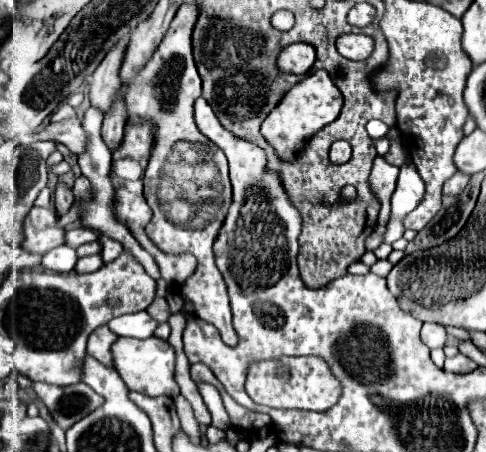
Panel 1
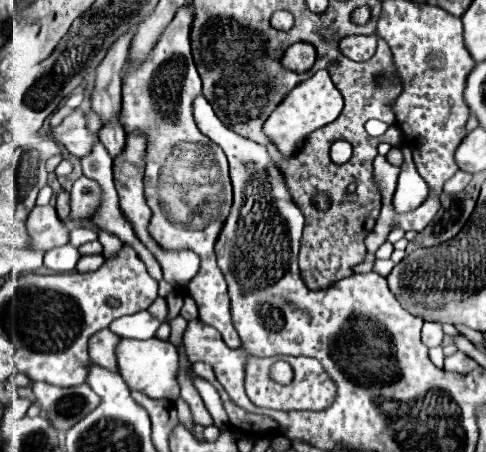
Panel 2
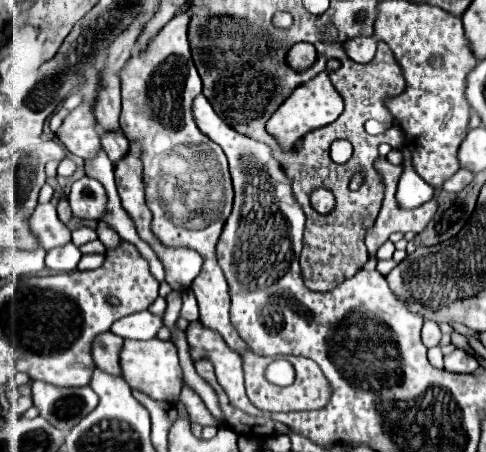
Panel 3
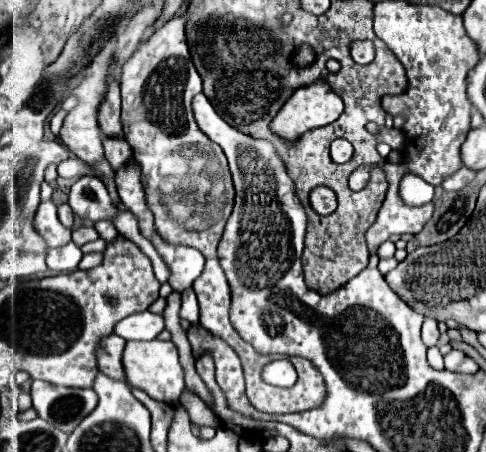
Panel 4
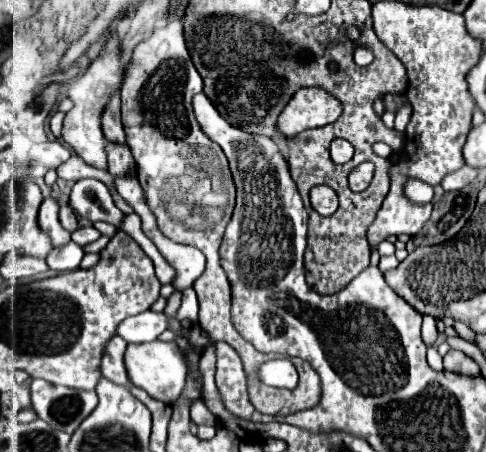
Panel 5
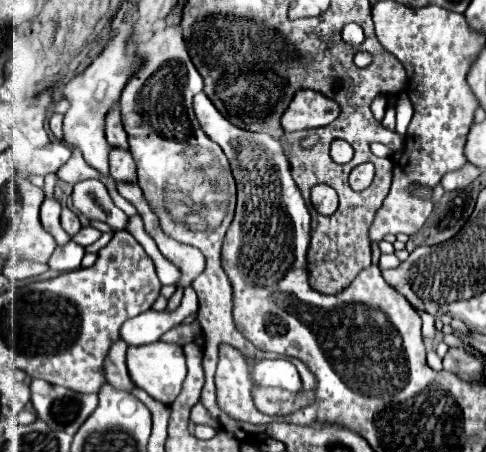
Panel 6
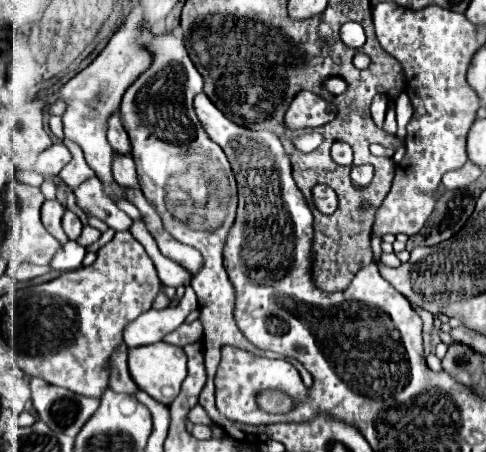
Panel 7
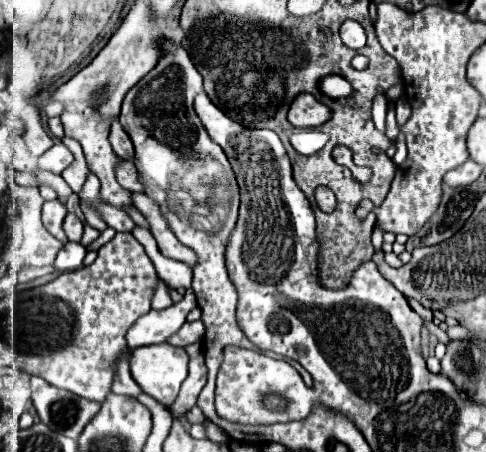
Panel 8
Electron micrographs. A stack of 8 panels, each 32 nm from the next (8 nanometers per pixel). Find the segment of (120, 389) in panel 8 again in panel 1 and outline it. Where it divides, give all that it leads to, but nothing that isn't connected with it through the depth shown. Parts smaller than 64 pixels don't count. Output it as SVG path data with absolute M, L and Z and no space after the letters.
M106 326L94 330L88 338L88 354L92 358L100 360L100 364L112 366L112 344L114 344L114 340L118 340L118 338Z

